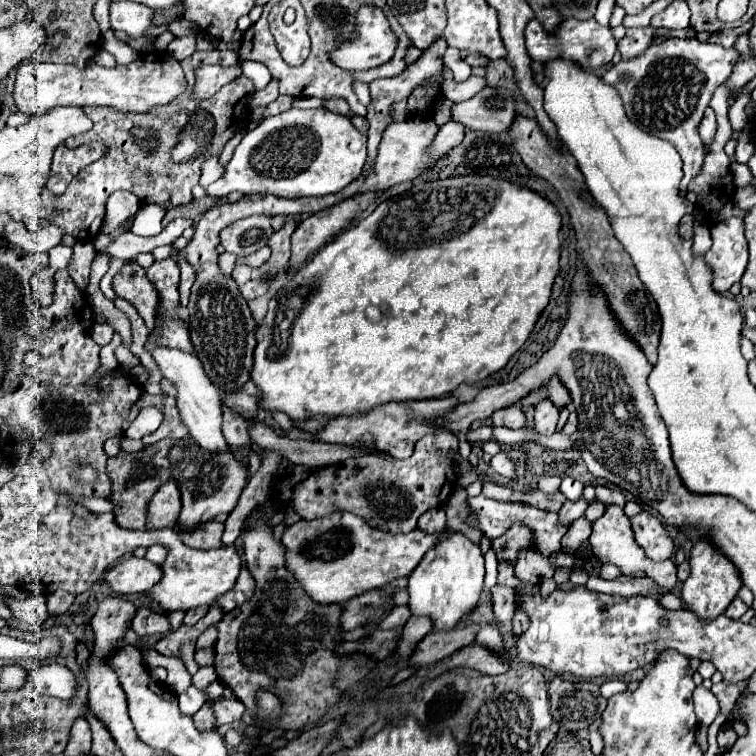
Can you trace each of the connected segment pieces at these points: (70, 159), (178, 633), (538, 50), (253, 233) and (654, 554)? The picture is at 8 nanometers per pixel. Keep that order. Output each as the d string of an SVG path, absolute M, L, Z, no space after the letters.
M91 142L85 146L79 146L75 150L67 146L59 146L53 154L51 174L47 180L47 188L55 194L63 194L69 186L69 182L77 176L79 170L93 164L101 156L107 156L107 146L103 142Z
M211 606L209 612L195 624L195 626L179 626L175 632L163 636L157 644L155 650L163 656L179 656L185 662L187 672L193 676L199 668L199 664L193 660L193 652L195 652L195 642L199 638L199 634L203 630L207 630L207 626L217 624L217 620L223 618L223 612L219 606Z
M533 18L525 28L525 46L527 46L527 54L533 60L547 62L547 60L563 56L563 58L573 58L585 70L597 70L601 66L607 66L611 62L613 54L615 54L615 48L617 48L617 44L611 36L611 28L609 26L599 26L595 22L595 18L589 18L589 20L569 18L551 36L545 34L541 22L537 18Z
M249 216L243 220L237 220L221 230L219 238L225 248L225 252L237 254L237 256L249 256L257 252L259 248L267 246L267 240L271 238L271 216Z
M639 512L631 518L635 542L647 552L651 560L667 560L673 554L673 540L661 520L649 512Z

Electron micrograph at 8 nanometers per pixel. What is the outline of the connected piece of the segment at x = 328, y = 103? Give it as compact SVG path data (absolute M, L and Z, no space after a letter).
M327 98L327 100L325 100L325 108L331 110L333 114L343 114L343 116L351 114L351 112L349 112L349 104L347 104L343 98Z

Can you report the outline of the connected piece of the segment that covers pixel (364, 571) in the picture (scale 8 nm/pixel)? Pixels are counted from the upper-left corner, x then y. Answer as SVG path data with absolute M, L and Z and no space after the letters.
M335 512L335 514L327 514L323 518L317 518L317 520L295 522L293 526L289 526L283 532L281 544L285 546L287 570L291 570L295 580L301 584L303 592L313 602L319 602L319 604L341 604L367 590L383 588L383 586L391 584L393 580L397 580L399 576L409 576L413 572L413 568L421 562L425 552L435 546L439 536L443 536L443 534L425 534L419 528L409 534L391 536L387 532L371 528L367 522L363 522L363 518L359 518L351 512Z

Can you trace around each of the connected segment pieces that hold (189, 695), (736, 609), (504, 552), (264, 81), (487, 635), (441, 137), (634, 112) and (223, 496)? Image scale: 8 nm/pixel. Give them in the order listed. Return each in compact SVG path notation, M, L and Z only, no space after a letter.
M189 686L183 694L179 694L179 708L183 714L189 714L193 716L205 702L207 702L207 692L205 690L199 690L195 686Z
M737 596L737 598L735 598L735 600L729 604L729 608L725 610L725 616L727 616L727 618L737 620L737 618L741 618L741 616L743 616L747 610L749 610L749 606L747 606L747 604L745 604L745 602L743 602L743 600Z
M519 522L515 526L509 526L509 532L495 538L491 548L495 550L497 554L497 562L511 562L515 564L521 550L529 550L533 548L533 542L531 542L533 534L525 528L525 526L519 526Z
M245 62L245 64L243 64L243 74L253 80L255 90L263 90L263 88L271 82L269 70L267 70L265 66L261 66L259 62L257 62L257 64L255 64L255 62Z
M488 624L480 629L477 638L475 638L475 642L481 642L483 646L495 648L497 652L501 652L503 650L501 648L503 646L503 632L501 632L496 624Z
M449 120L445 126L441 126L433 146L429 148L429 154L431 156L441 156L445 154L447 150L451 150L451 146L459 146L459 142L463 140L463 134L465 134L465 128L461 122L453 122Z
M669 38L651 44L635 58L613 64L603 74L605 84L617 88L621 94L629 120L643 132L667 140L677 148L683 158L683 192L687 192L687 184L699 174L705 158L705 146L697 134L697 126L715 88L729 78L735 62L735 48L727 50L719 44L699 42L697 38Z
M191 438L175 440L173 448L169 450L169 462L173 470L173 480L179 486L181 492L181 512L179 512L179 524L181 528L193 528L201 522L211 520L215 514L231 512L237 506L237 500L247 486L249 475L255 474L261 466L261 458L250 452L246 455L247 468L239 466L239 460L231 452L227 454L207 454L207 450L199 450Z

